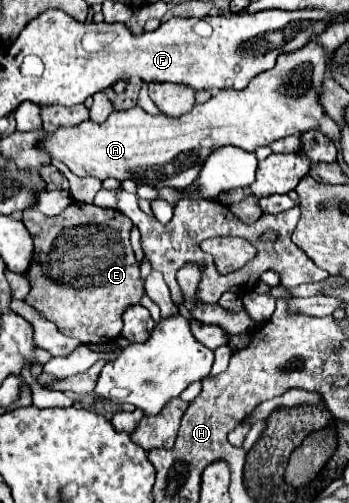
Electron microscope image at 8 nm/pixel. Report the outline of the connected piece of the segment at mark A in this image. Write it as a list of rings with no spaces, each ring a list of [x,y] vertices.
[[[310,40],[304,48],[288,54],[280,54],[274,68],[260,72],[250,80],[248,88],[244,90],[220,90],[204,104],[194,104],[194,108],[182,118],[156,114],[150,116],[142,108],[134,106],[128,110],[116,110],[108,116],[106,122],[96,124],[92,120],[86,120],[74,128],[58,128],[52,134],[44,134],[42,140],[38,140],[36,148],[50,154],[50,158],[56,158],[64,162],[72,174],[76,176],[94,176],[98,180],[106,178],[118,178],[126,180],[132,178],[138,184],[148,184],[152,188],[186,188],[198,178],[198,172],[210,156],[210,152],[222,148],[222,146],[238,146],[242,150],[254,152],[258,146],[268,146],[274,140],[302,134],[306,130],[318,130],[320,120],[324,116],[324,108],[318,100],[318,84],[322,84],[326,72],[326,54],[322,46],[318,46],[314,40]]]

